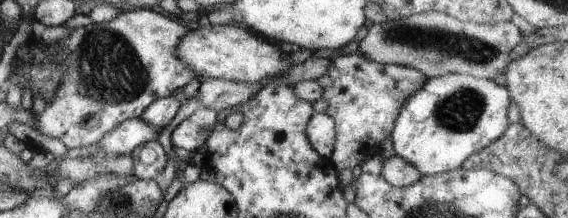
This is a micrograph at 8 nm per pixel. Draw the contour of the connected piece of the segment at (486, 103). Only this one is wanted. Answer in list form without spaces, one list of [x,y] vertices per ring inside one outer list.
[[[459,73],[428,77],[425,84],[407,99],[394,123],[390,138],[395,154],[404,158],[405,162],[416,166],[422,176],[455,170],[463,166],[477,150],[483,150],[489,144],[501,139],[501,135],[509,128],[507,112],[511,99],[510,90],[494,81]]]

